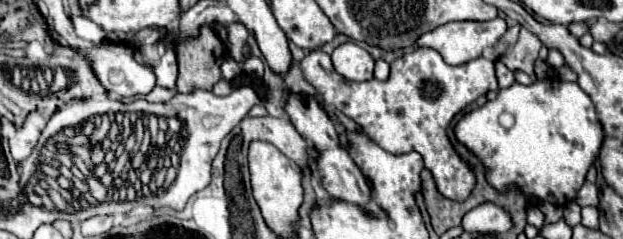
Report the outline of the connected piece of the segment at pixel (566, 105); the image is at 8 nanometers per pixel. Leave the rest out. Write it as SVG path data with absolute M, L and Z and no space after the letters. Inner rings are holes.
M557 77L551 79L535 79L531 85L513 83L507 89L499 89L493 101L487 101L483 107L473 109L463 115L455 125L455 137L461 145L467 147L483 165L487 183L497 193L507 193L511 187L517 187L527 199L553 203L555 207L565 207L571 203L581 189L587 169L599 155L599 147L603 141L603 127L595 115L595 105L591 97L577 85L569 81L561 81ZM501 113L511 113L515 123L511 129L503 129L499 123Z

